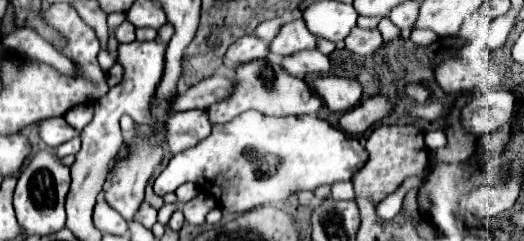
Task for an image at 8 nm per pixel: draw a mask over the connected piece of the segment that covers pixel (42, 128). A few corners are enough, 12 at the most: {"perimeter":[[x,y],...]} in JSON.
{"perimeter":[[64,117],[42,119],[38,135],[58,147],[78,135]]}

